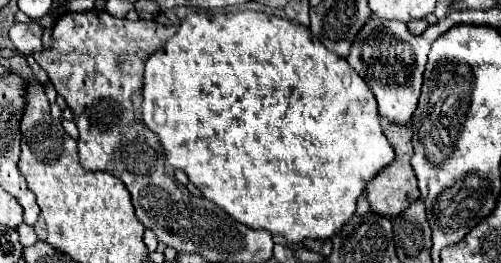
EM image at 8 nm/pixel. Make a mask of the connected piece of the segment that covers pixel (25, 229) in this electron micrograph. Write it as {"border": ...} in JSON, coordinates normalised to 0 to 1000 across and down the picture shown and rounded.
{"border":[[[42,852],[42,859],[34,867],[34,882],[38,882],[38,897],[42,897],[42,928],[46,928],[46,935],[62,935],[62,928],[70,928],[70,920],[78,913],[74,890],[70,890],[70,875],[66,875],[66,859]]]}

